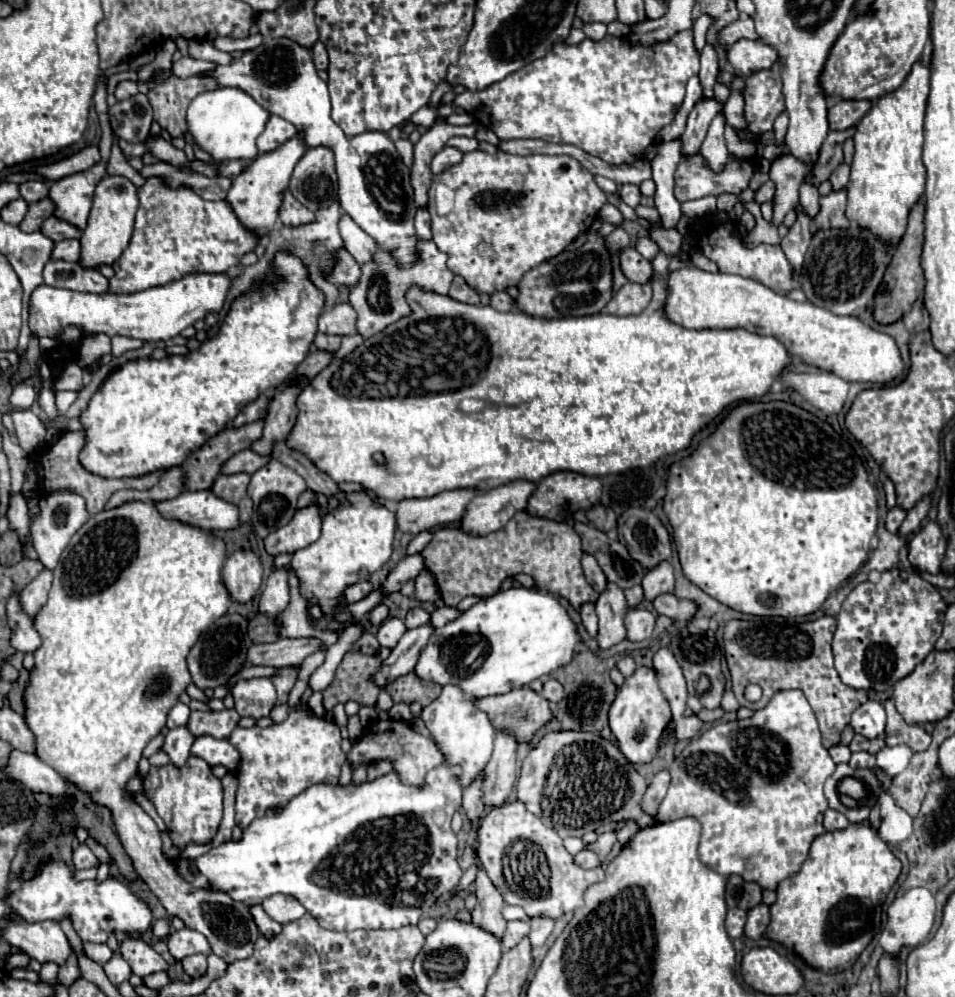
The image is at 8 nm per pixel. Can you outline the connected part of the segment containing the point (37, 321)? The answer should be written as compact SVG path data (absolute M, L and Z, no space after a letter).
M188 274L182 280L170 282L166 286L156 286L148 288L142 292L134 294L84 294L84 292L74 292L66 288L54 288L48 284L40 284L28 300L28 326L34 336L42 338L58 338L66 326L76 326L82 328L88 334L108 334L112 336L128 336L128 338L138 338L138 340L170 340L178 336L186 326L192 326L196 320L202 320L206 312L218 312L224 304L224 298L230 288L230 276L228 274Z

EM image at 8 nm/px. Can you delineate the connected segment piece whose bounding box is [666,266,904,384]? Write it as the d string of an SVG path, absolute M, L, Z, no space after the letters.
M686 266L676 272L670 272L666 280L666 292L668 292L666 314L672 322L684 328L746 328L748 332L754 332L760 336L774 336L786 346L790 356L802 360L804 364L832 372L846 382L886 384L892 378L896 378L904 366L898 346L892 336L862 324L856 316L838 316L838 314L830 314L830 310L826 308L814 306L812 302L794 302L788 296L776 294L774 290L770 290L768 286L752 278L744 278L736 274L722 274L722 272L712 274L696 266Z

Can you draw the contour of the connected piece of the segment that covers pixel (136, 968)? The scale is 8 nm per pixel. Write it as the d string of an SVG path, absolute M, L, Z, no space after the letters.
M126 938L120 944L120 954L122 958L130 964L132 972L138 976L148 976L158 970L168 970L164 958L152 950L150 944L138 938Z

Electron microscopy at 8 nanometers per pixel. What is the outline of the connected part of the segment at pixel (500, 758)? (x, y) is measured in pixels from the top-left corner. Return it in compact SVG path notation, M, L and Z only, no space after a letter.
M498 732L494 738L494 754L484 770L482 802L488 808L502 806L516 782L516 748L518 744L510 734Z

